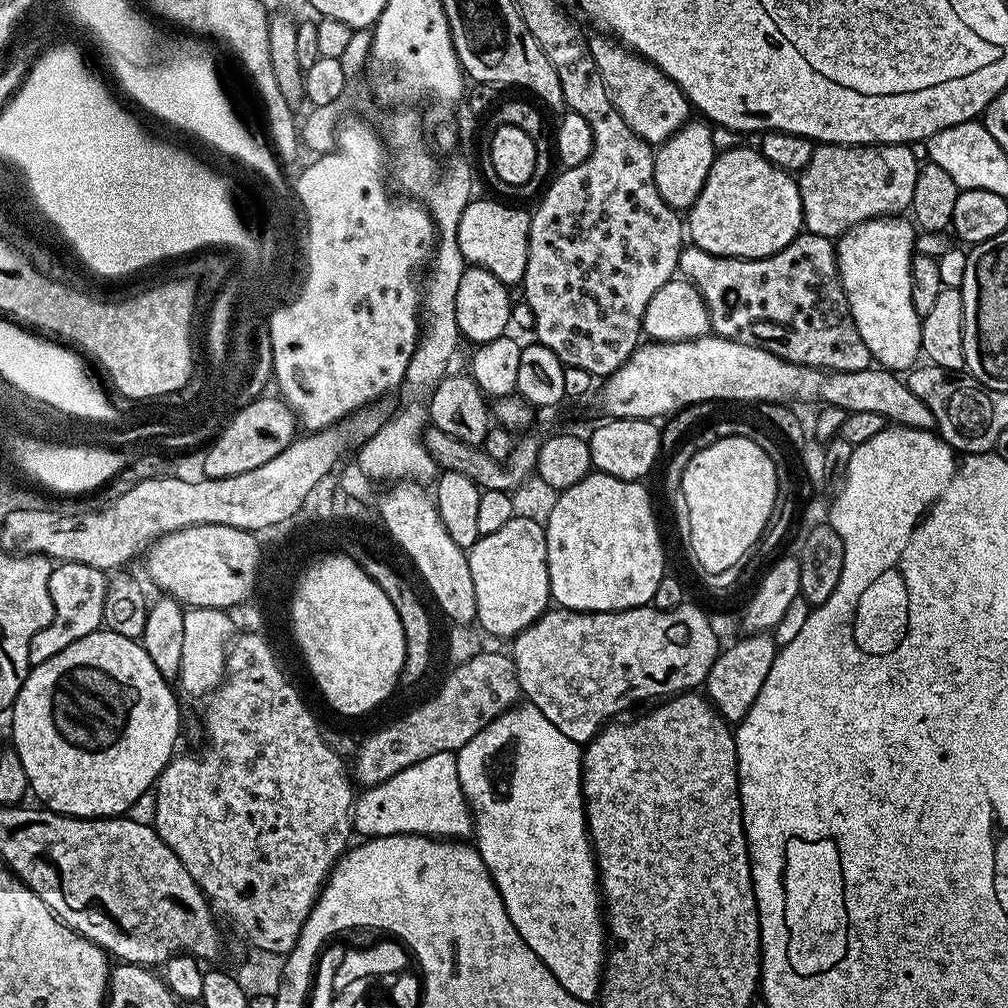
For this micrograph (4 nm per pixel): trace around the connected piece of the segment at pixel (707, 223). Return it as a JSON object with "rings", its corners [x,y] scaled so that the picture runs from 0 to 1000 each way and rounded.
{"rings":[[[735,145],[733,147],[720,148],[715,150],[710,156],[710,160],[704,165],[704,173],[700,173],[700,181],[696,185],[696,192],[687,202],[681,210],[681,234],[689,245],[700,248],[709,254],[727,254],[737,258],[751,258],[766,254],[769,250],[775,250],[788,236],[793,234],[798,226],[798,213],[796,212],[796,196],[794,195],[794,185],[789,174],[778,171],[772,165],[768,165],[754,152],[753,146]]]}

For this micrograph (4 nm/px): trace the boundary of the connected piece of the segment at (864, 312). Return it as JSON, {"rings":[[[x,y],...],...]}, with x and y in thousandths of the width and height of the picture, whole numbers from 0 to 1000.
{"rings":[[[893,212],[872,214],[841,227],[828,239],[833,283],[837,285],[839,300],[847,315],[847,323],[851,323],[851,331],[855,331],[855,339],[859,339],[859,347],[863,347],[866,358],[872,364],[890,371],[900,370],[915,353],[913,348],[915,315],[907,308],[907,296],[903,296],[903,264],[909,250],[911,230],[906,219],[901,216],[896,218],[897,216]]]}

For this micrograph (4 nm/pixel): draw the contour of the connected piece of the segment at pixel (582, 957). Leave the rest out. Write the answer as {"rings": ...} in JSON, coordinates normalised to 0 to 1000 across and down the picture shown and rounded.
{"rings":[[[520,696],[515,700],[509,700],[498,707],[490,716],[483,718],[462,740],[458,740],[452,747],[454,756],[454,774],[458,776],[458,786],[462,788],[464,800],[468,804],[470,814],[470,840],[475,845],[478,855],[482,855],[482,863],[486,871],[492,877],[494,887],[498,887],[498,895],[502,899],[502,907],[506,907],[506,915],[510,915],[510,923],[518,927],[518,935],[538,950],[542,962],[558,974],[558,978],[569,990],[574,992],[590,993],[595,987],[599,957],[601,955],[601,906],[597,900],[595,888],[595,867],[591,859],[591,847],[587,843],[587,831],[583,828],[583,810],[579,807],[579,777],[577,776],[577,764],[579,755],[577,753],[576,739],[569,737],[538,704],[534,704],[529,698]]]}

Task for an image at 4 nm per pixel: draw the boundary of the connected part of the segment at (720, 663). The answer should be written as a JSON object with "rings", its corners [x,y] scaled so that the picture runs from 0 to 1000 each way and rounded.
{"rings":[[[747,627],[735,632],[735,635],[728,636],[723,643],[721,640],[710,652],[700,676],[702,693],[706,695],[711,706],[723,716],[740,712],[744,700],[748,700],[748,692],[752,692],[752,685],[756,685],[756,677],[760,677],[760,669],[764,669],[764,661],[768,661],[772,646],[769,634],[762,627]]]}

